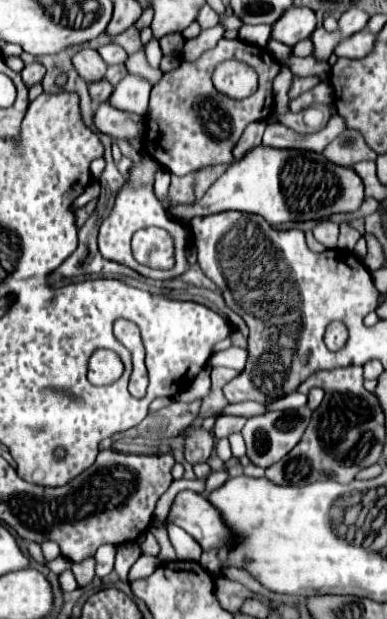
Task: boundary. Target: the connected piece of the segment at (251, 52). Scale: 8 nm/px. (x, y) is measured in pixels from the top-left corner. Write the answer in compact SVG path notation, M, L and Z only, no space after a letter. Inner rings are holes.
M220 39L218 45L206 51L196 63L186 63L170 73L164 73L162 81L152 87L150 107L148 107L148 123L150 129L144 137L144 147L150 157L154 157L162 167L170 173L182 177L204 167L214 167L222 163L232 163L232 147L238 143L242 131L252 121L268 119L274 111L274 95L272 81L280 73L282 65L274 59L274 55L258 45L240 43L240 39L228 41ZM238 59L252 65L260 75L258 91L248 99L230 99L218 93L212 85L212 71L218 63ZM156 129L160 129L160 137L156 139ZM152 131L152 133L150 133Z

